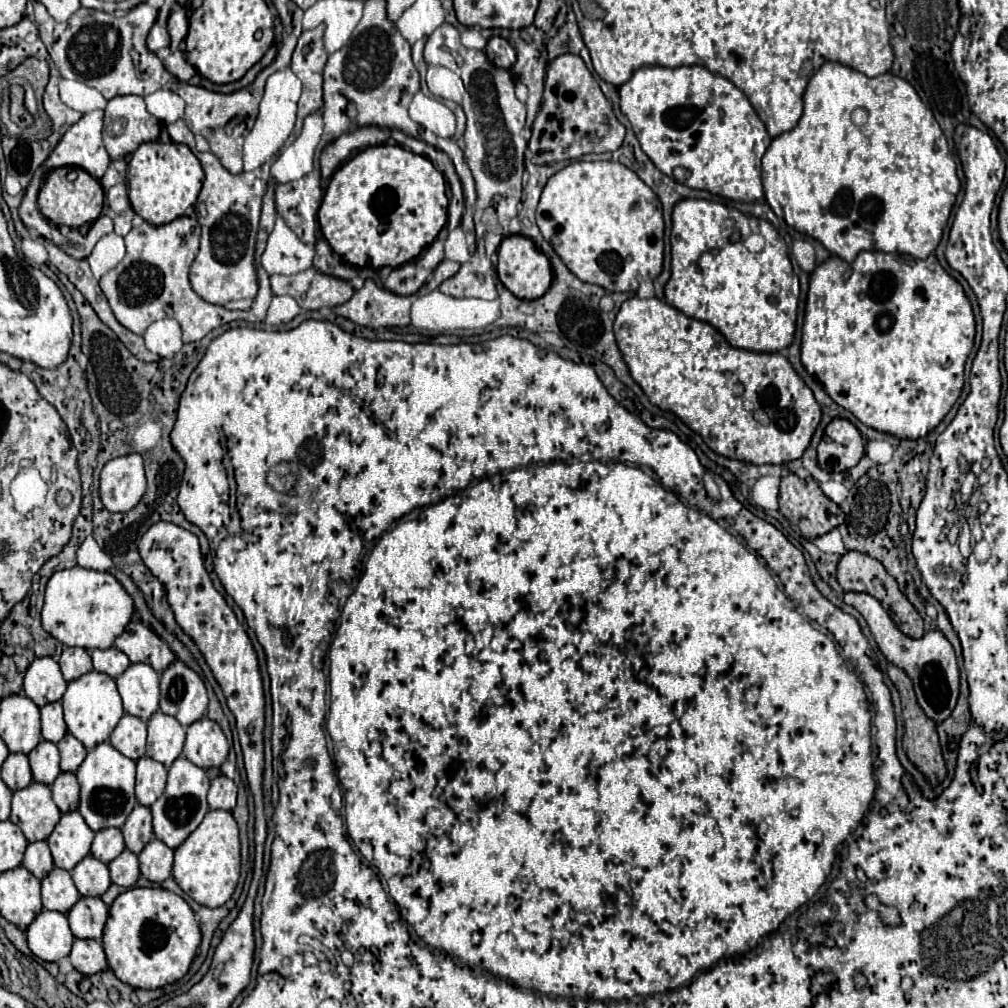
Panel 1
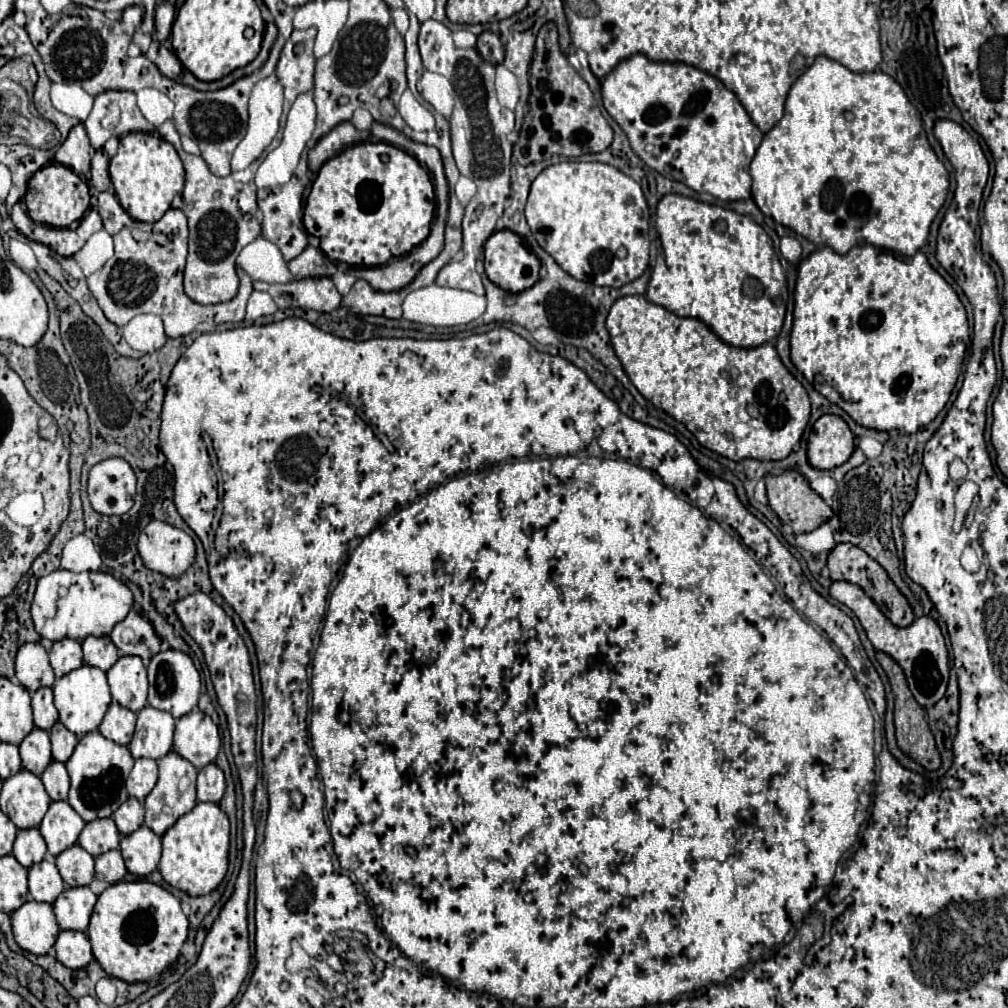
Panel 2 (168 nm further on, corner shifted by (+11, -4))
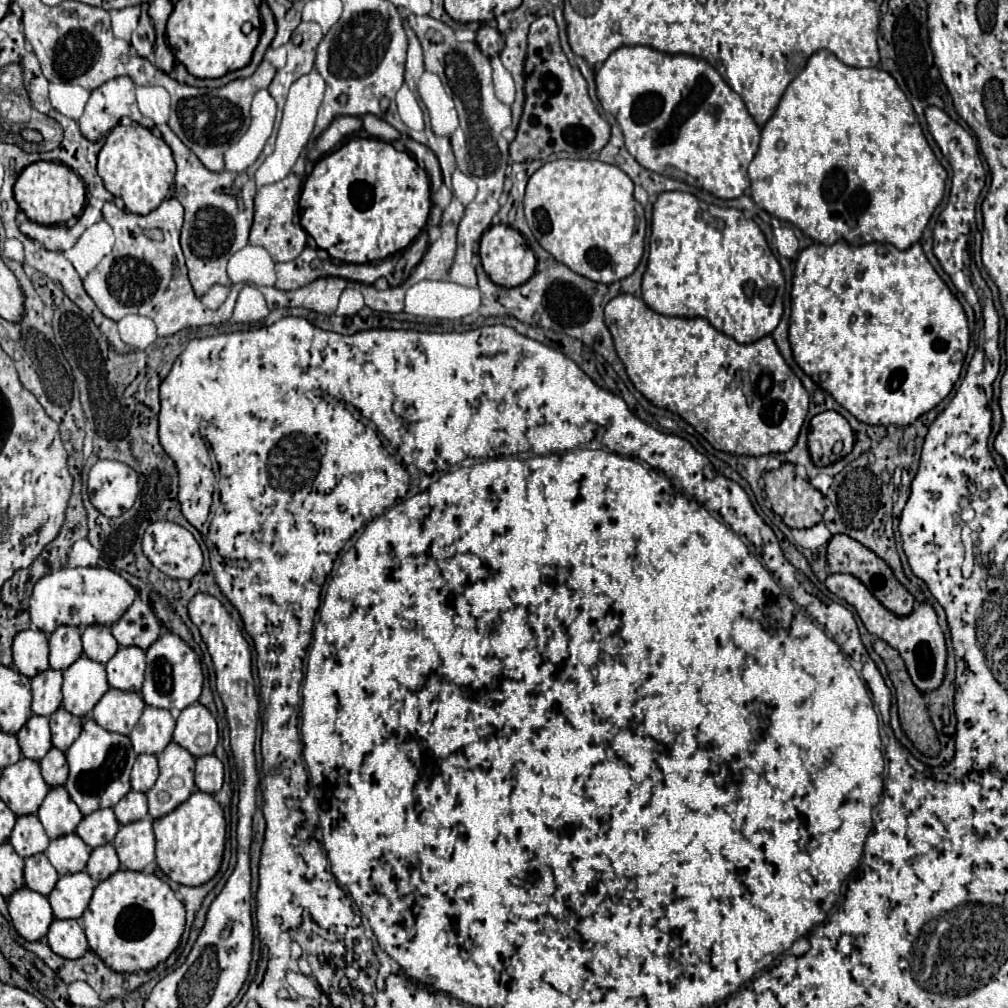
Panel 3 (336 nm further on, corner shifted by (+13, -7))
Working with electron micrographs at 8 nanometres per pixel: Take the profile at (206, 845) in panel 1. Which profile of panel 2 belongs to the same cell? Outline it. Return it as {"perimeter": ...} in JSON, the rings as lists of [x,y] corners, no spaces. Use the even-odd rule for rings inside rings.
{"perimeter":[[[198,802],[188,814],[162,836],[162,860],[158,864],[164,880],[190,896],[210,894],[226,876],[228,870],[228,816],[214,802]]]}

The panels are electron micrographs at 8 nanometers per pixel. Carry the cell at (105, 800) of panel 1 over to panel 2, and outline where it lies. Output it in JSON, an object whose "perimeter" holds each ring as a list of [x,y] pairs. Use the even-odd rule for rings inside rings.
{"perimeter":[[[98,730],[84,734],[74,748],[72,756],[66,762],[72,786],[68,802],[70,806],[82,816],[84,822],[92,822],[96,818],[108,818],[114,814],[114,810],[128,800],[126,794],[126,778],[134,766],[134,758],[128,750],[128,746],[118,746],[118,742],[110,742],[108,738],[102,738]]]}

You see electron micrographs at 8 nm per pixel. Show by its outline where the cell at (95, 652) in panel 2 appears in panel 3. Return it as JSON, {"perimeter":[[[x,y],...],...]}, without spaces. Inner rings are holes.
{"perimeter":[[[92,625],[82,631],[82,643],[84,643],[84,655],[96,663],[108,663],[116,651],[118,643],[110,633],[110,627],[104,625]]]}

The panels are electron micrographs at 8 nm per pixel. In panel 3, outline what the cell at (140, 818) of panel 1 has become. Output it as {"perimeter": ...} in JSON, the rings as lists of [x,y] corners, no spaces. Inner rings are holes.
{"perimeter":[[[130,791],[112,809],[116,813],[118,823],[120,825],[128,825],[128,823],[140,821],[140,819],[144,819],[148,815],[148,801],[146,801],[146,795],[144,793]]]}

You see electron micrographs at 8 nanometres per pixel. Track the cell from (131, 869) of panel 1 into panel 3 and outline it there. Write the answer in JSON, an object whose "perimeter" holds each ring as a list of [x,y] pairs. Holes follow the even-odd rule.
{"perimeter":[[[102,845],[102,847],[96,847],[92,853],[90,853],[90,861],[86,865],[86,873],[96,881],[104,881],[108,879],[112,873],[116,873],[120,869],[120,861],[118,861],[118,855],[114,851],[112,845]]]}

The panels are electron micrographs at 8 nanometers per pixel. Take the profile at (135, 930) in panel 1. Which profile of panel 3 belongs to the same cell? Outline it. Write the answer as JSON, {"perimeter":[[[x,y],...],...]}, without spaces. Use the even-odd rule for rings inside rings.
{"perimeter":[[[116,871],[108,879],[104,879],[92,895],[92,901],[82,917],[84,931],[88,937],[90,951],[94,951],[108,969],[116,973],[140,973],[150,971],[156,965],[164,963],[172,951],[178,947],[184,933],[184,905],[176,899],[174,891],[158,879],[156,875],[138,873],[138,871]]]}

